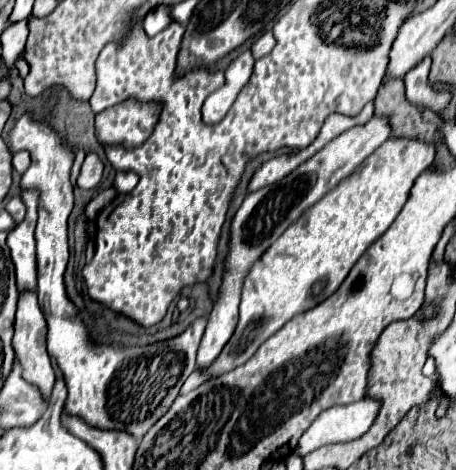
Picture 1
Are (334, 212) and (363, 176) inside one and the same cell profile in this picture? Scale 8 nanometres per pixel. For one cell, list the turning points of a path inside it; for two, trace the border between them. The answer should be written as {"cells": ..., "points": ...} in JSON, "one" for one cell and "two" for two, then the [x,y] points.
{"cells":"one","points":[[343,200]]}

